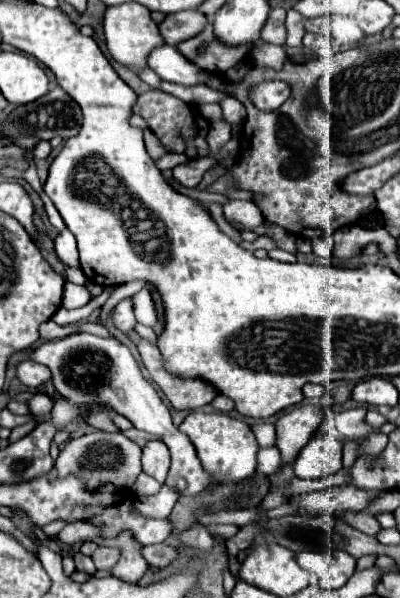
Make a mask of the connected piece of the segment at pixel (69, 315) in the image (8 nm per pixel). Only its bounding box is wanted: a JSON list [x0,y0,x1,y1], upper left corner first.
[53,287,114,326]

